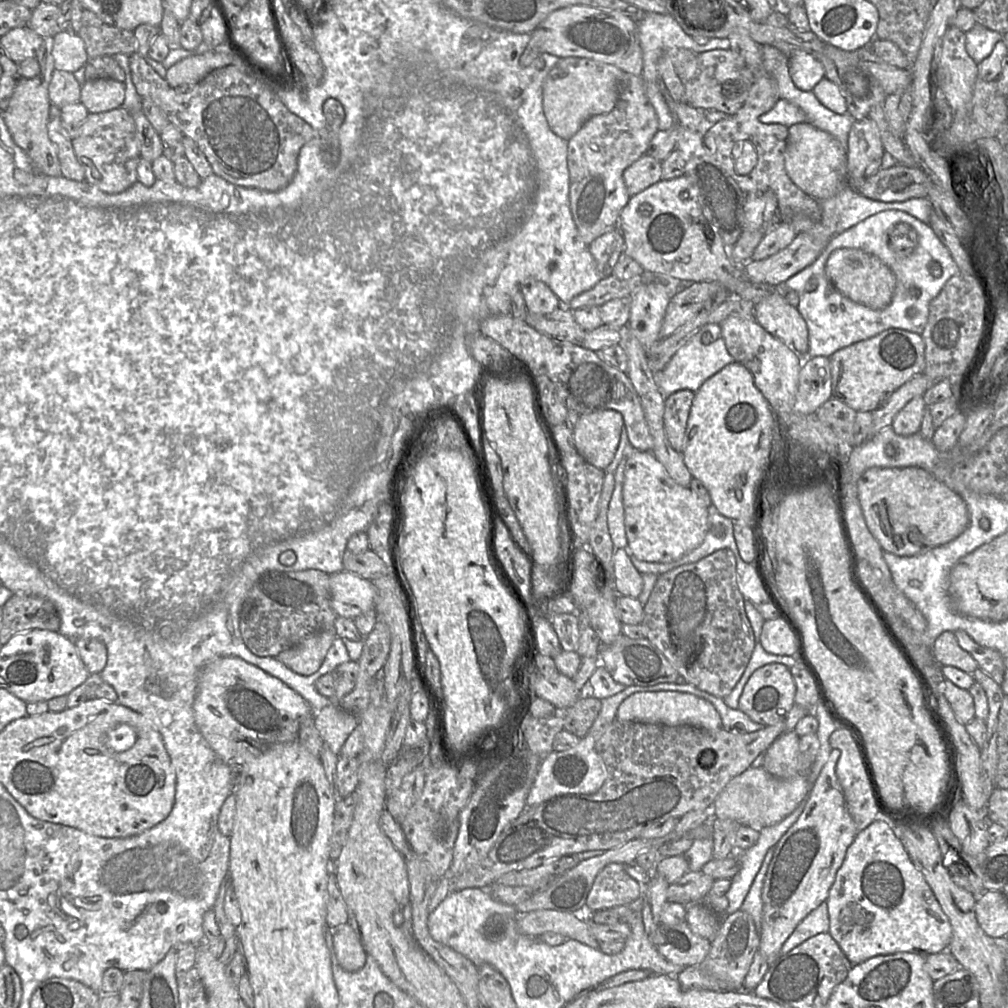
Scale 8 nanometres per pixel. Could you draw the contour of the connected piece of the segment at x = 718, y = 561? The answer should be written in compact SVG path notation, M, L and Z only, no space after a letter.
M721 549L695 563L684 564L658 576L643 606L641 622L645 637L674 666L680 676L698 689L724 699L743 675L755 647L755 637L738 589L736 561L728 549Z

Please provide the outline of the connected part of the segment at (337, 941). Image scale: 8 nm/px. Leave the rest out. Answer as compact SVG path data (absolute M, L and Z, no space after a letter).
M349 924L333 930L333 947L337 961L344 970L355 972L364 967L367 953Z

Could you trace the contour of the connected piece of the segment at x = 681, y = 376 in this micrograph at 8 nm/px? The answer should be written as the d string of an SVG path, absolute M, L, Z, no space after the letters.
M698 332L671 357L667 365L660 372L655 373L655 383L664 397L676 391L688 389L696 392L709 377L720 371L735 359L728 353L722 337L704 345Z

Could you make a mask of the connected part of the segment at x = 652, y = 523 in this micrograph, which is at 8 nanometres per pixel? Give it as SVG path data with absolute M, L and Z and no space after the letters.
M630 451L624 470L622 501L628 546L640 561L678 560L697 548L709 530L709 508L689 487L678 485L651 451Z

